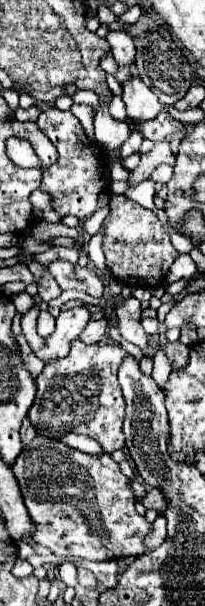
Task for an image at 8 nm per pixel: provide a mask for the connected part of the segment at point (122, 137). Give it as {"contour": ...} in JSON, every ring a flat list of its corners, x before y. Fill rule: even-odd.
{"contour":[[99,105,99,111,95,115,95,139,97,143,103,147,103,149,115,149,115,155,117,151,121,149,121,145,127,141,127,137,131,135,131,129,129,129,129,123,127,121,117,121,109,115,107,111,107,105]]}

